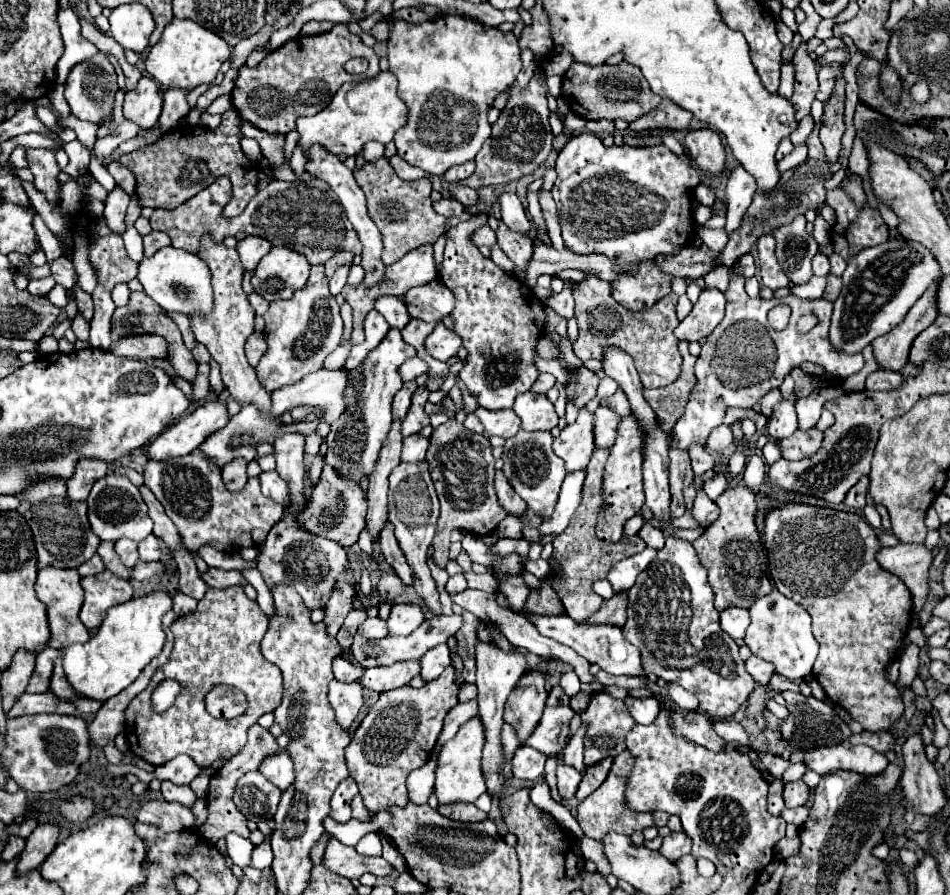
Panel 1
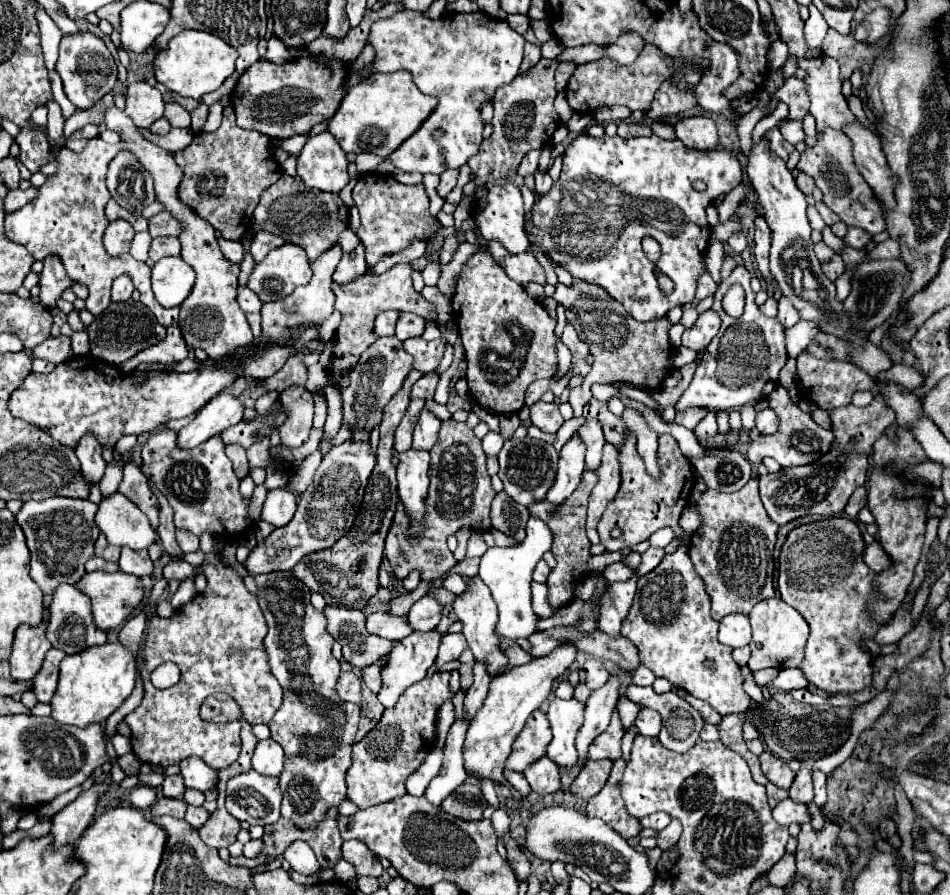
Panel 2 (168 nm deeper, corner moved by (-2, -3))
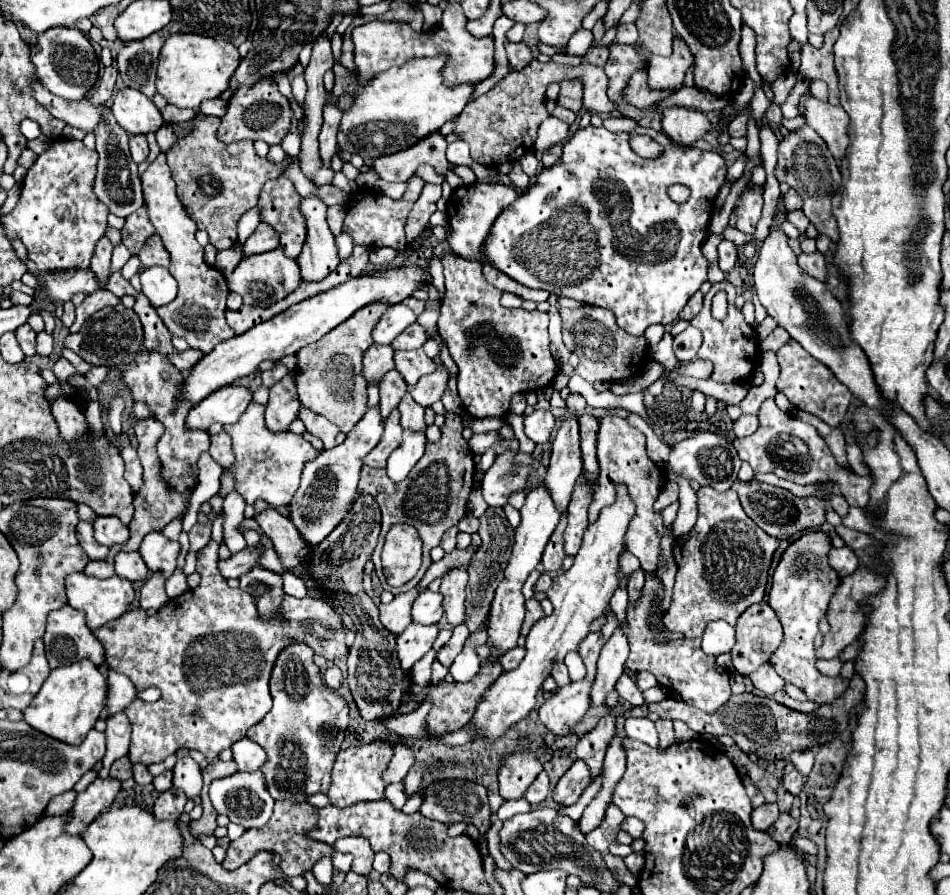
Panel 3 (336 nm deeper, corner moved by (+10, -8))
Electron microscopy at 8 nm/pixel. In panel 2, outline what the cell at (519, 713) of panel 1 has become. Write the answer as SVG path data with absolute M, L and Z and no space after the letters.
M536 710L522 728L522 734L518 734L518 738L514 740L512 754L506 760L506 768L514 772L524 772L526 766L530 766L532 762L536 762L546 754L550 738L552 732L548 718L540 710Z

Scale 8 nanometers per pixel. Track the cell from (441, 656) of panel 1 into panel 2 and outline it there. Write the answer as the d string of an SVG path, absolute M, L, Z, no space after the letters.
M444 634L436 664L440 666L440 664L448 664L452 660L458 660L464 650L468 650L468 646L466 646L466 638L462 634Z

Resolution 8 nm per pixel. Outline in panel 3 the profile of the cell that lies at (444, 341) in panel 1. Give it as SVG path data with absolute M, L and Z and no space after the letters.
M412 349L412 351L396 351L394 353L394 363L396 371L406 379L410 387L422 377L432 371L436 371L434 361L422 351L422 349Z

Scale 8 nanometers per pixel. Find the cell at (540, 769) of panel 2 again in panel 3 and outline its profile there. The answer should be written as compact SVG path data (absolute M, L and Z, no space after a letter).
M542 771L542 773L534 779L534 783L526 789L524 799L526 799L530 805L538 805L538 803L542 803L542 801L546 799L548 791L550 791L550 779L548 779L548 773Z

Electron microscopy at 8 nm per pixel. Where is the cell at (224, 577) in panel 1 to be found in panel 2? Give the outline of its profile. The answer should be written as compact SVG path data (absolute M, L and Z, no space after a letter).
M180 560L180 562L168 562L168 566L164 568L164 578L166 578L166 580L176 578L176 580L182 582L182 580L188 578L190 574L194 574L194 570L200 570L200 568L190 566L186 560Z

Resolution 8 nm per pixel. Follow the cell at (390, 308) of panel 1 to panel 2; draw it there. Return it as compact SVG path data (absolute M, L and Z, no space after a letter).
M402 312L400 318L398 318L398 324L396 324L396 338L404 342L408 338L422 336L424 326L426 326L426 322L424 322L422 316L410 314L410 312Z

